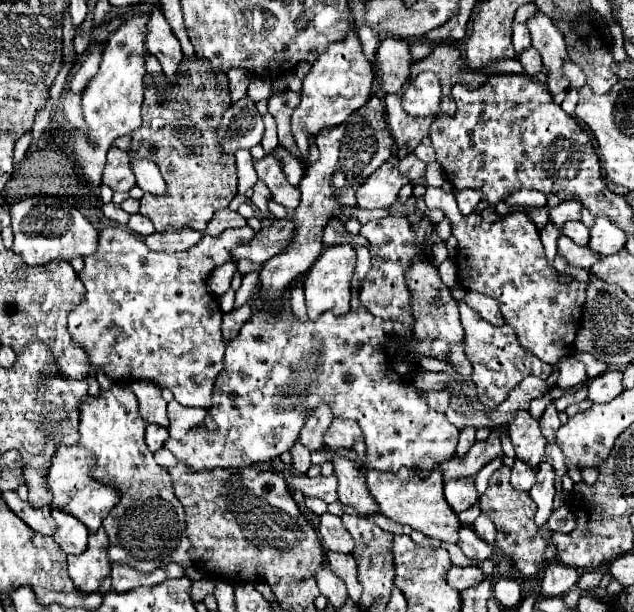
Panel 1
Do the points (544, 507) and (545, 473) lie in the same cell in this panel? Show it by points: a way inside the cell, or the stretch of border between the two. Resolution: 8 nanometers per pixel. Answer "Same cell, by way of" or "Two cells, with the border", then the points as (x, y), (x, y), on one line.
Same cell, by way of (547, 483)

